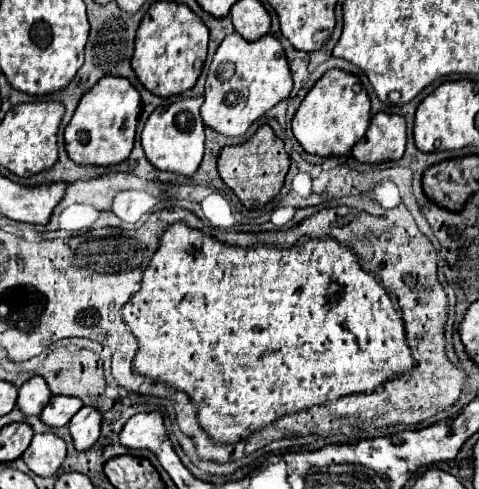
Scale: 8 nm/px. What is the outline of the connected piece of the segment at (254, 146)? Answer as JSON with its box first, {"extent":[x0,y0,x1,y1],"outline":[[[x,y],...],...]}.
{"extent":[217,125,291,209],"outline":[[[261,125],[249,141],[223,147],[217,157],[217,165],[221,179],[239,197],[239,201],[247,209],[257,209],[257,207],[265,207],[279,193],[285,175],[291,167],[291,159],[283,149],[283,141],[275,137],[273,129],[269,125]]]}

